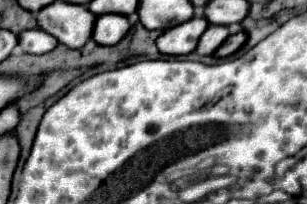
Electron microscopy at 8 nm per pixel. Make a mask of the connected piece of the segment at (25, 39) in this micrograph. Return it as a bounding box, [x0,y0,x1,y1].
[18,30,58,54]

